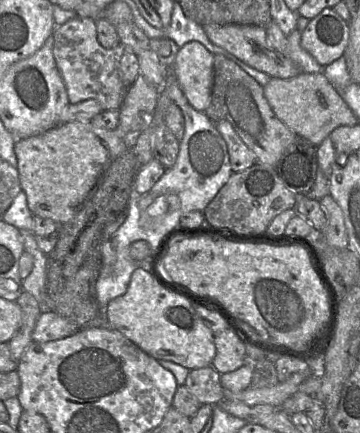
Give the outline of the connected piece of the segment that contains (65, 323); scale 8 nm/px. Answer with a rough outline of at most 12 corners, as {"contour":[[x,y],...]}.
{"contour":[[43,311],[32,342],[43,343],[75,334],[78,326],[54,312]]}

